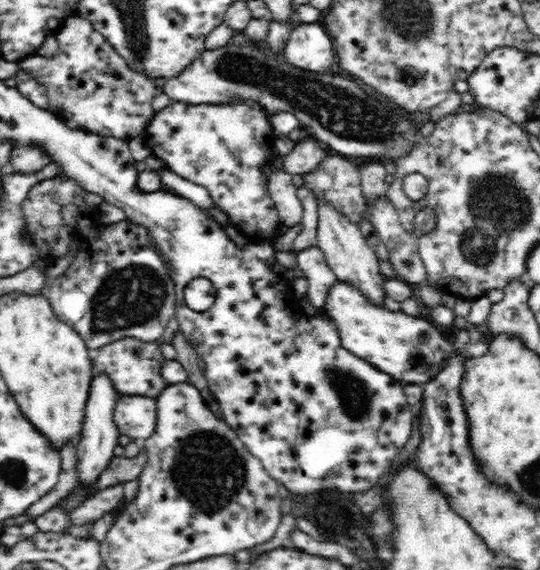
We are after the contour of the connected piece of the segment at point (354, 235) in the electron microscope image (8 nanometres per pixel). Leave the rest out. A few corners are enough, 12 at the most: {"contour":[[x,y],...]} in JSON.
{"contour":[[318,200],[317,247],[375,305],[386,291],[362,231]]}

